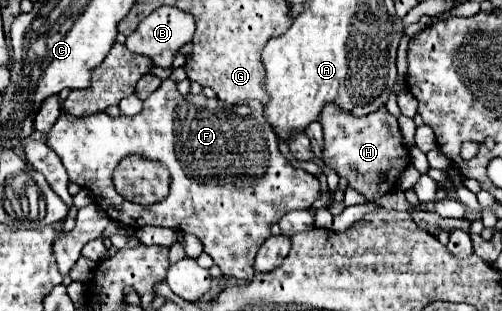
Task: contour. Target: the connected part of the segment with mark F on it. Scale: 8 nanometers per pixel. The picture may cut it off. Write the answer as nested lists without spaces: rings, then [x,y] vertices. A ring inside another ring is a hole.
[[[165,79],[161,87],[145,99],[143,111],[135,117],[107,117],[107,113],[93,113],[85,117],[71,117],[69,113],[61,115],[47,135],[47,145],[61,157],[69,173],[69,181],[89,189],[109,219],[133,231],[145,225],[155,225],[193,233],[203,243],[203,251],[215,261],[225,277],[245,281],[251,281],[255,275],[253,259],[263,241],[271,237],[271,225],[293,209],[309,209],[319,195],[319,181],[303,169],[291,167],[281,155],[277,137],[265,121],[263,105],[259,101],[249,101],[239,107],[199,95],[199,105],[191,105],[189,97],[183,97],[171,79]],[[133,153],[159,161],[171,171],[171,193],[161,203],[147,207],[135,205],[113,189],[111,175],[117,163]]]

